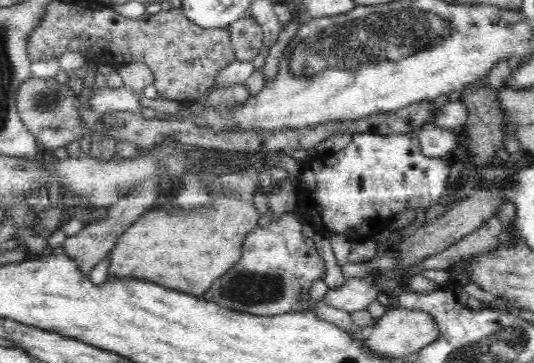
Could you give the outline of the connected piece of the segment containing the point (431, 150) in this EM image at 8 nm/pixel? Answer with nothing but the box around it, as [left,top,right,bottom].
[417,124,461,158]

